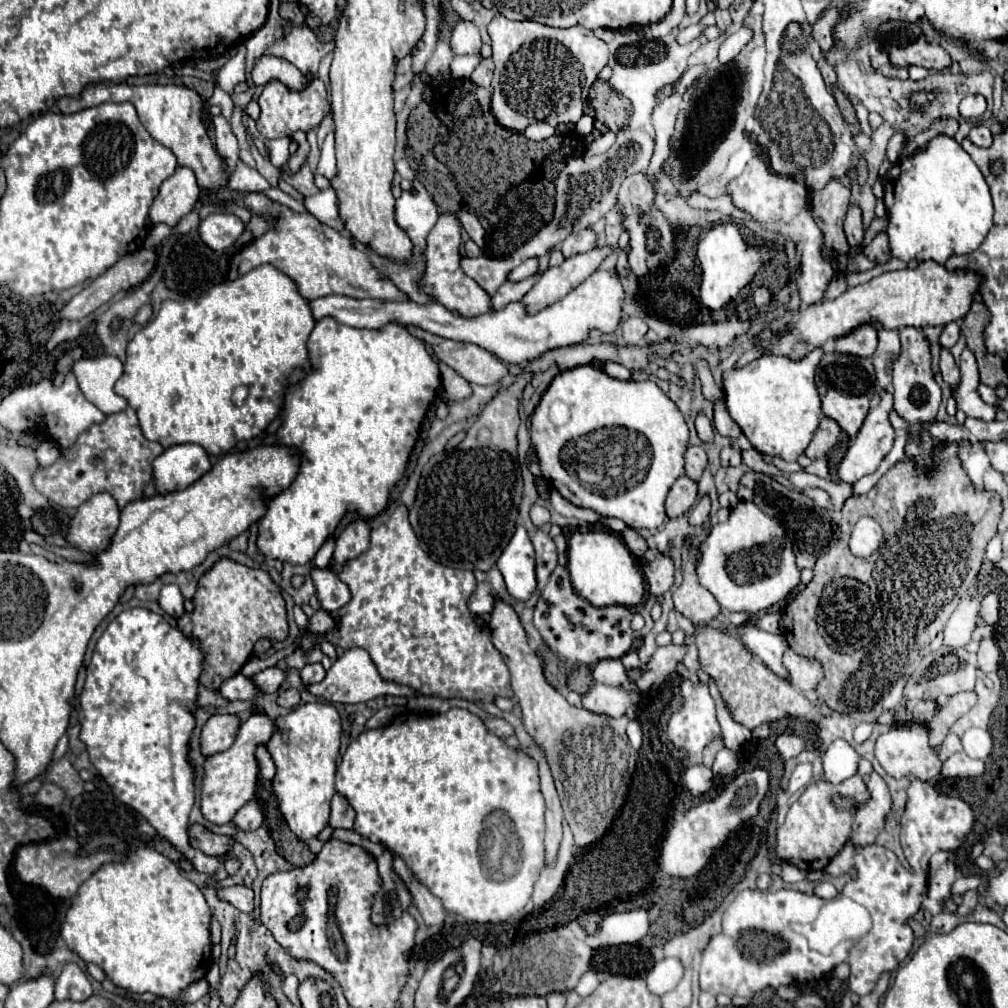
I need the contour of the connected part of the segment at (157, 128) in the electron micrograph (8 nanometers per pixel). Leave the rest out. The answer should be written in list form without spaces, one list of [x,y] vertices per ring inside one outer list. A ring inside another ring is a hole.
[[[102,82],[102,84],[88,86],[82,92],[82,98],[78,98],[78,100],[60,98],[58,108],[60,108],[60,112],[68,114],[68,112],[80,112],[80,108],[92,108],[96,104],[104,104],[108,100],[130,102],[136,108],[140,122],[150,132],[150,136],[172,150],[172,154],[178,160],[178,166],[186,166],[186,168],[194,170],[198,186],[202,190],[218,194],[224,188],[228,188],[228,178],[230,178],[228,166],[226,166],[224,158],[216,152],[216,148],[206,132],[206,126],[202,122],[202,98],[198,96],[198,92],[194,92],[192,88],[186,88],[186,86],[176,86],[176,84],[135,86]]]

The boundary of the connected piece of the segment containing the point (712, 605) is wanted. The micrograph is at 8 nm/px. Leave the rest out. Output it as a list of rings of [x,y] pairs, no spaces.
[[[688,540],[682,546],[682,584],[672,594],[676,612],[684,614],[694,624],[706,624],[712,622],[714,616],[720,612],[720,606],[716,598],[698,582],[696,576],[696,554],[688,554]]]

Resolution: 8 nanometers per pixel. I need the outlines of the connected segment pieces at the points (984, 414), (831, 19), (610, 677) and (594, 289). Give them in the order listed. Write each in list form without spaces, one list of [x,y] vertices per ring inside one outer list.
[[[968,346],[962,350],[958,366],[960,366],[960,372],[962,372],[960,386],[954,390],[954,396],[958,398],[958,408],[966,416],[972,416],[972,418],[978,418],[978,420],[994,420],[996,412],[1000,410],[1000,404],[990,406],[990,404],[980,400],[980,396],[976,392],[976,388],[980,384],[978,370],[976,370],[976,358],[970,352]]]
[[[830,10],[826,16],[822,16],[814,26],[812,26],[812,36],[816,40],[816,44],[820,48],[824,48],[824,52],[828,52],[832,48],[832,26],[838,18],[838,10]]]
[[[602,660],[602,662],[598,662],[594,672],[592,672],[592,676],[594,676],[596,682],[602,682],[602,684],[612,684],[612,686],[638,690],[636,684],[628,680],[626,668],[622,666],[620,660]]]
[[[596,270],[586,282],[574,288],[568,296],[540,310],[534,316],[526,314],[520,302],[508,304],[498,312],[480,314],[476,318],[462,318],[458,314],[448,312],[442,304],[436,304],[436,302],[430,302],[430,304],[418,304],[410,300],[386,302],[386,300],[356,300],[346,296],[324,296],[310,302],[316,320],[330,316],[338,324],[346,324],[352,328],[370,328],[370,330],[380,330],[386,324],[398,324],[404,328],[414,326],[424,332],[436,334],[440,338],[476,344],[488,352],[494,352],[502,362],[512,362],[512,364],[538,358],[540,354],[560,346],[580,344],[582,340],[588,338],[590,330],[614,332],[622,316],[622,304],[624,304],[624,290],[618,278],[612,272],[600,272],[600,270]]]

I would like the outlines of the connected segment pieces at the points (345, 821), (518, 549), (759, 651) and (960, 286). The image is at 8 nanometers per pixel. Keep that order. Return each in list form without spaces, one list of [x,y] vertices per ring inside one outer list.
[[[336,794],[332,798],[330,826],[332,828],[348,828],[348,830],[354,826],[354,810],[350,808],[350,804],[340,794]]]
[[[516,526],[512,540],[498,558],[498,570],[502,572],[506,590],[512,598],[524,602],[536,590],[534,548],[524,526]]]
[[[748,626],[742,632],[744,646],[758,656],[774,674],[780,678],[786,676],[786,670],[782,666],[782,654],[784,654],[784,638],[782,634],[770,634],[758,626]]]
[[[920,262],[916,268],[884,272],[866,284],[846,288],[846,292],[834,300],[822,300],[798,310],[786,310],[782,316],[768,320],[768,324],[756,334],[754,346],[760,348],[760,356],[772,352],[774,356],[800,360],[812,348],[822,348],[830,338],[836,340],[846,336],[860,324],[876,324],[886,330],[898,330],[904,326],[944,326],[968,314],[980,280],[980,274],[948,272],[936,262]]]

